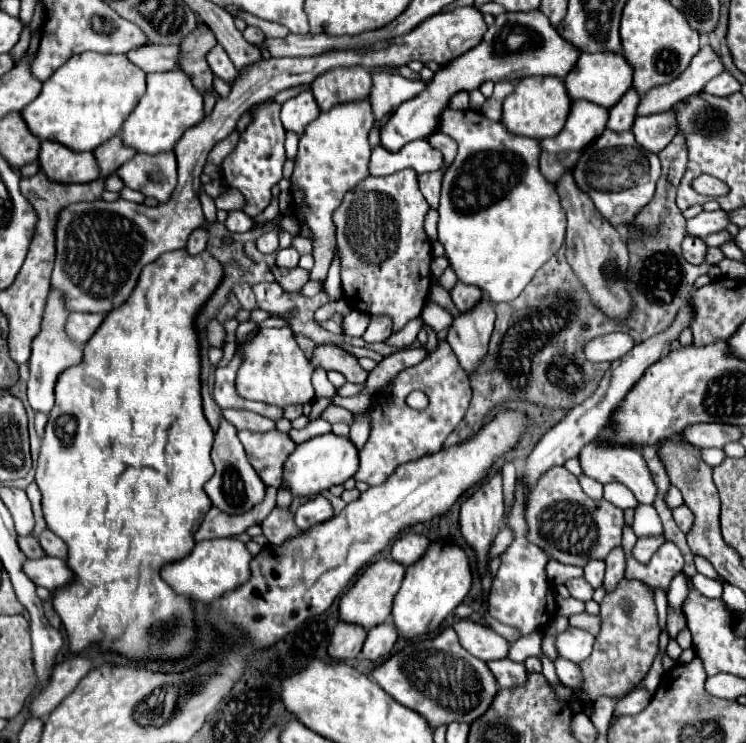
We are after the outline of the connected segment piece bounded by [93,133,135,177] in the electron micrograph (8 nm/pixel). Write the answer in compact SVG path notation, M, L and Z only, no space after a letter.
M117 133L115 137L111 137L103 145L99 145L93 153L95 153L95 159L101 167L101 175L107 177L113 171L117 171L125 161L133 159L135 149L131 149L129 145L123 145L121 133Z

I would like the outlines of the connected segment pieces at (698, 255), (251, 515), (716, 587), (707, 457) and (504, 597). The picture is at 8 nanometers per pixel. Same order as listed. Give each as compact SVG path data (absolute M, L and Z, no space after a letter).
M685 237L683 243L681 243L681 251L683 251L683 257L685 261L689 261L691 265L699 265L705 261L705 251L707 251L707 245L703 243L703 239L699 237Z
M267 487L267 495L265 495L263 503L255 505L249 513L243 513L243 515L225 515L217 507L213 507L207 513L199 531L195 533L195 541L213 539L213 537L237 537L237 535L245 533L247 527L261 525L261 521L267 517L267 513L275 507L275 503L277 503L275 497L277 497L277 489Z
M697 573L697 575L693 577L693 585L695 585L695 589L697 589L701 595L705 595L705 597L719 599L721 593L723 593L723 585L721 585L719 581L709 579L709 577L701 575L701 573Z
M703 449L701 451L701 459L709 465L709 467L717 467L721 465L721 461L725 459L725 453L721 449Z
M515 485L515 503L505 515L505 527L515 531L515 539L505 549L505 553L501 553L501 565L497 575L493 577L489 595L489 615L501 623L521 629L523 635L529 635L531 631L543 627L555 615L555 593L545 573L547 555L543 549L527 541L527 521L525 521L527 493L529 489L523 489L523 485Z

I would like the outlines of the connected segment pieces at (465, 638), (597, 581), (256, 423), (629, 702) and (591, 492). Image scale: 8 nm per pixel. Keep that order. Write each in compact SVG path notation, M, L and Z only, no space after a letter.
M459 619L457 623L453 623L453 629L463 649L467 649L477 659L489 663L489 661L507 657L509 643L487 625L473 623L469 619Z
M589 561L584 567L584 577L594 589L603 584L605 576L605 563L603 561Z
M223 409L223 417L233 423L237 429L247 429L247 431L271 431L275 429L275 421L255 415L247 409Z
M637 687L633 689L627 697L623 697L623 701L617 703L615 711L613 711L613 721L623 717L623 715L635 715L641 713L651 701L651 693L645 687Z
M581 475L581 477L579 477L579 485L581 485L581 489L583 489L591 499L601 499L601 497L603 497L603 485L601 485L599 481L591 479L591 477Z

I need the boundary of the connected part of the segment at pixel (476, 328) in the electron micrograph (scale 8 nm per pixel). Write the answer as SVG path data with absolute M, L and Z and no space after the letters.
M481 299L475 309L469 309L467 313L461 313L453 319L447 343L467 373L475 371L475 367L485 357L489 337L493 333L493 323L495 303L491 299Z

